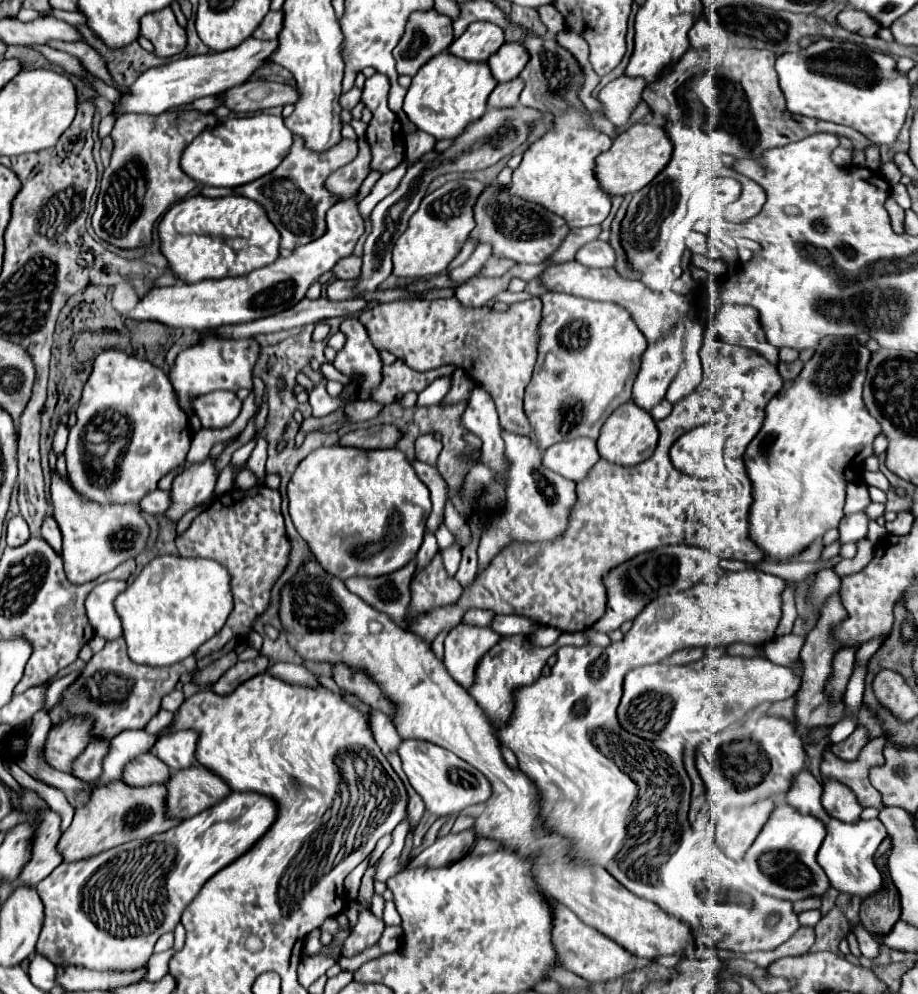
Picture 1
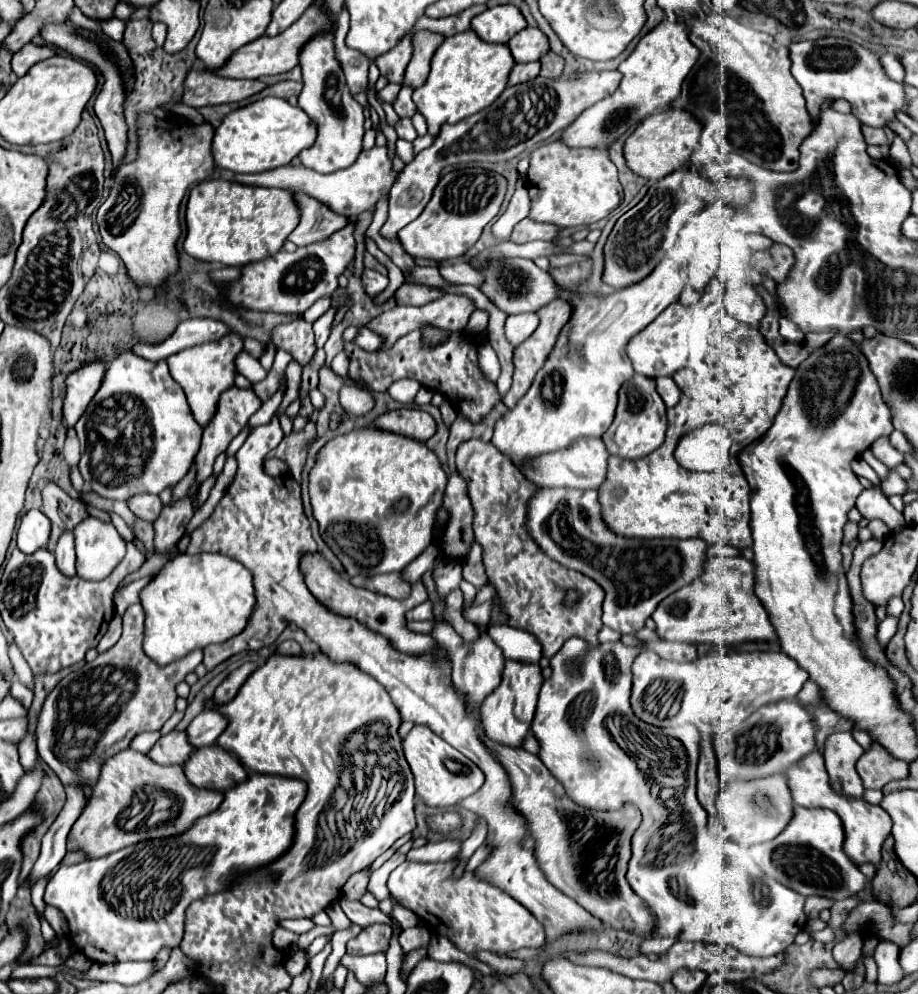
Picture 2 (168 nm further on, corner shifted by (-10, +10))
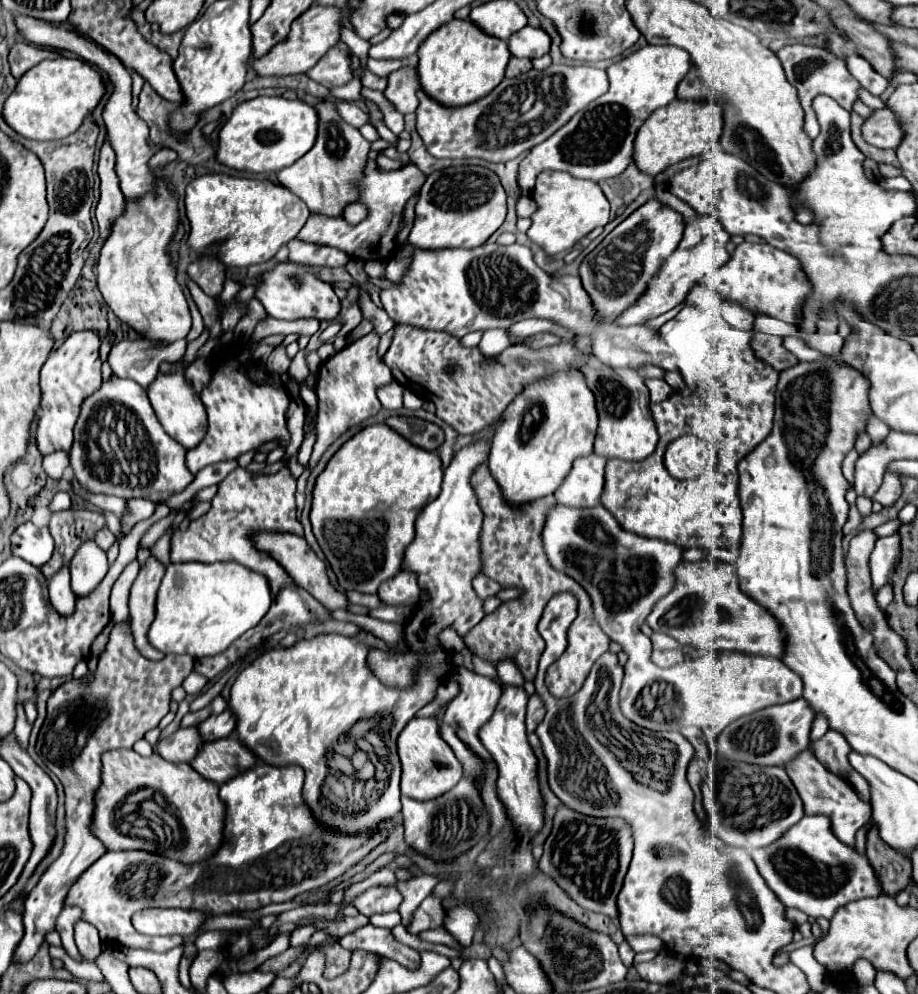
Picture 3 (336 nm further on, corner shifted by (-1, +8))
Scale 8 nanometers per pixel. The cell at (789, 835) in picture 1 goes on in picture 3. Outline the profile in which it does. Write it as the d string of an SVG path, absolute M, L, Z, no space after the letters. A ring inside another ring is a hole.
M805 815L791 831L787 831L787 835L783 835L783 839L771 843L769 847L751 851L751 857L767 887L785 907L801 909L815 919L831 919L839 907L851 901L883 895L883 889L867 855L861 855L855 847L841 843L833 835L829 819L825 815ZM845 879L847 889L843 889Z

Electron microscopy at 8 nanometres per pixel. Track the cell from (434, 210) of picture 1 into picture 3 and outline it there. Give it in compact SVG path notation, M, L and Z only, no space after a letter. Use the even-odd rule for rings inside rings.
M459 165L433 171L421 187L409 243L419 249L477 247L483 245L503 225L505 215L507 195L499 183L499 177L491 169Z

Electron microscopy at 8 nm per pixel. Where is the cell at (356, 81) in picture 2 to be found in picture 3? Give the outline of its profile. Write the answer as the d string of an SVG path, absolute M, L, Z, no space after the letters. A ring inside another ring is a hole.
M339 43L339 47L335 47L335 51L329 51L315 67L311 67L305 75L321 85L325 85L327 89L335 87L335 85L345 85L347 81L351 81L353 73L349 69L349 49L347 45Z

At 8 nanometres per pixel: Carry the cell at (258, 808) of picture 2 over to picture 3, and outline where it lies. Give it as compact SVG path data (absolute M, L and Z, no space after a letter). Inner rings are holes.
M257 763L255 767L239 773L237 777L229 779L227 783L221 785L221 791L219 791L219 797L227 803L227 819L225 819L225 843L223 847L219 849L219 853L215 857L211 857L209 861L205 863L199 863L195 867L183 867L181 863L175 863L171 859L163 859L159 855L151 855L147 851L107 851L101 859L97 859L93 863L93 867L89 867L81 879L77 879L73 885L71 885L71 891L69 891L69 897L65 901L65 905L79 905L83 909L83 919L93 923L101 937L107 939L107 941L115 941L115 943L123 943L123 945L129 945L129 947L145 947L145 949L151 949L151 951L169 951L173 947L181 947L183 945L183 937L147 937L147 935L141 935L135 931L135 927L131 925L131 917L133 913L141 911L141 909L147 909L147 907L181 907L181 909L193 909L193 911L201 911L203 915L225 915L225 913L241 913L241 911L255 911L259 907L265 907L269 903L283 903L283 901L293 901L295 897L303 895L303 893L309 893L309 891L315 891L315 889L321 889L325 887L329 881L341 877L343 873L347 873L353 865L357 865L363 857L367 857L377 845L385 843L389 839L389 835L393 833L395 829L395 821L389 819L389 821L383 821L379 823L379 827L373 827L371 831L361 831L361 833L341 833L333 827L323 827L315 817L313 817L313 811L307 807L307 803L303 801L303 769L299 765L287 765L287 767L273 767L273 765L267 765L267 763Z

